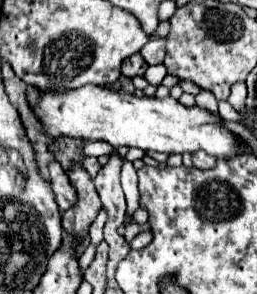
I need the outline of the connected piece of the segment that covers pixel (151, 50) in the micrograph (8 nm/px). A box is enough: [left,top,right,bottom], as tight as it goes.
[140,38,166,64]

